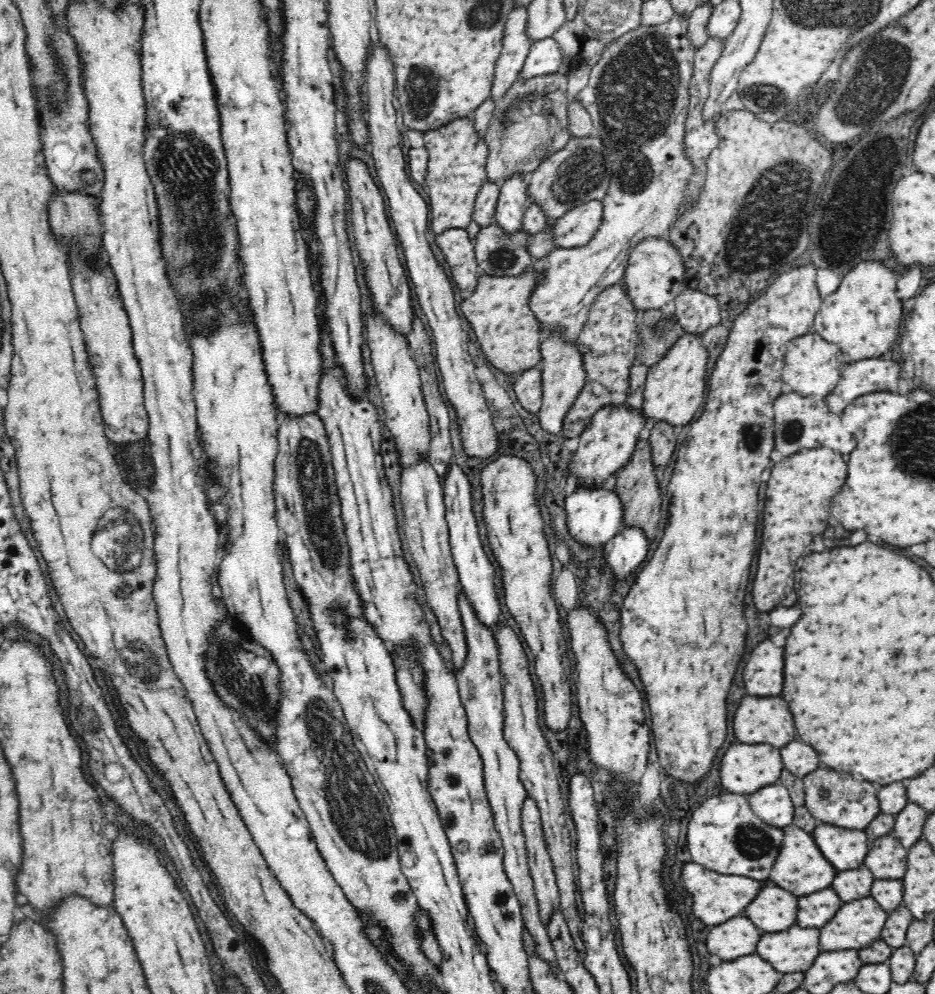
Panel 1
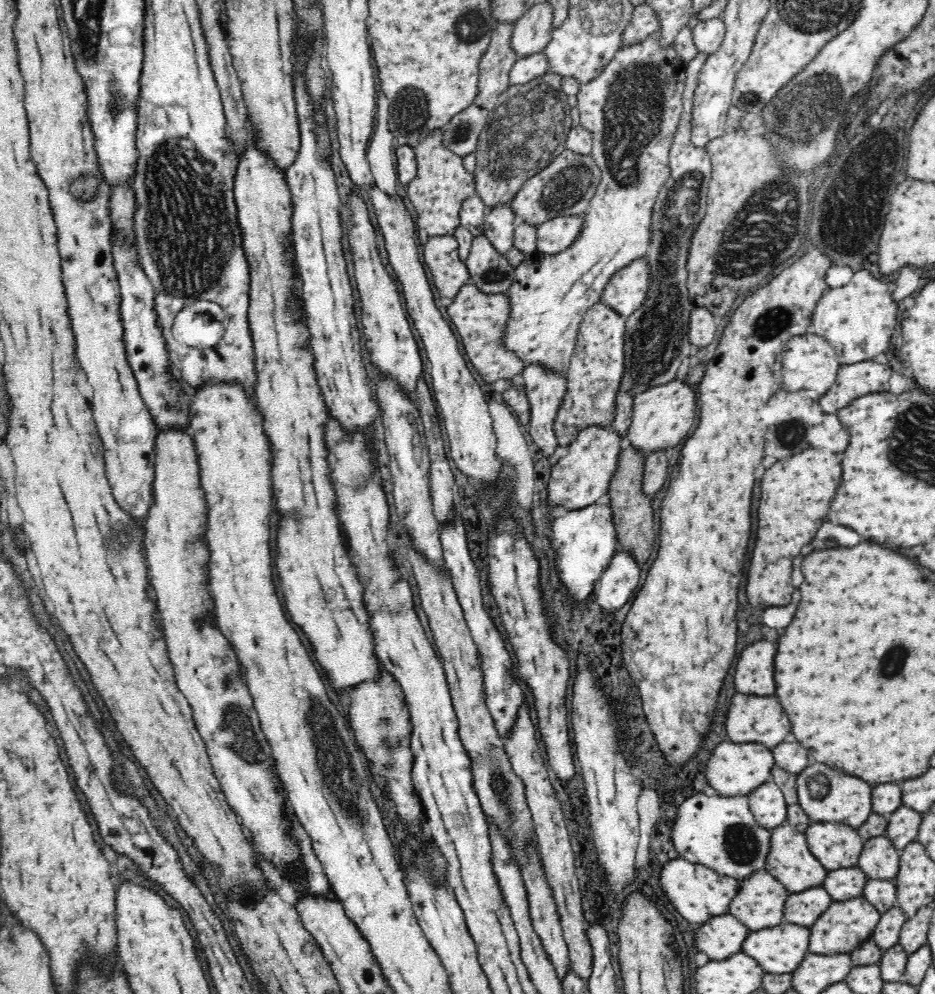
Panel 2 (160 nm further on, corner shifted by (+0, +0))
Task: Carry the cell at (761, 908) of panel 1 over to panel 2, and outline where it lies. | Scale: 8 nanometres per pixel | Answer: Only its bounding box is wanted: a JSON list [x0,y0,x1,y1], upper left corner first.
[728,869,786,931]

